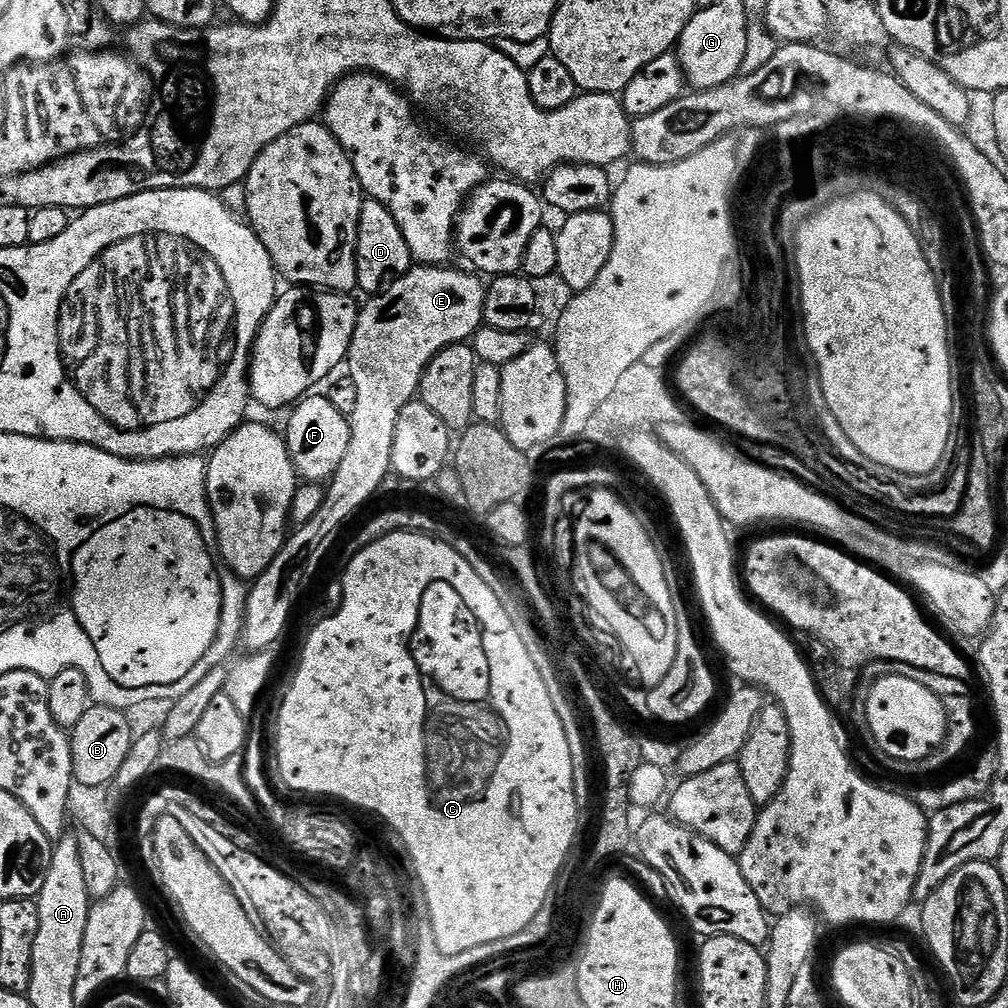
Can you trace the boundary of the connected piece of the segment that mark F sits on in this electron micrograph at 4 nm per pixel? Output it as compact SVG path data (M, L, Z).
M309 394L291 409L292 417L288 420L286 441L293 466L305 481L328 482L342 466L342 458L350 446L350 438L354 431L349 417L338 414L334 406L330 406L327 395Z

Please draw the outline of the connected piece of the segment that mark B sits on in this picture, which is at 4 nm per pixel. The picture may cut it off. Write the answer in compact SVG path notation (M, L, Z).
M96 704L89 706L78 724L71 728L72 757L74 758L73 781L90 787L105 787L115 781L134 741L132 724L124 716L127 715L119 708Z

